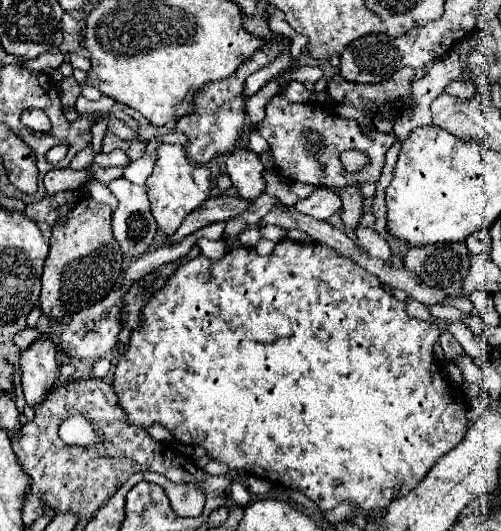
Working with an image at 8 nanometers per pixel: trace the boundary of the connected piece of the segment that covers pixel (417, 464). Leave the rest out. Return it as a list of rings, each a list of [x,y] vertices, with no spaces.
[[[284,238],[268,256],[258,256],[252,248],[240,246],[226,252],[218,262],[200,254],[186,262],[186,266],[180,266],[180,270],[172,274],[172,280],[168,280],[168,286],[152,296],[142,318],[140,330],[134,330],[130,336],[128,352],[120,356],[112,384],[128,420],[144,428],[158,422],[168,428],[176,440],[206,448],[212,460],[224,462],[228,468],[246,468],[246,472],[258,478],[304,492],[320,510],[332,510],[344,500],[350,500],[362,510],[386,510],[392,500],[408,494],[430,472],[436,460],[462,442],[468,432],[468,400],[464,400],[460,386],[447,381],[443,369],[434,360],[432,348],[440,336],[436,324],[410,316],[406,312],[406,302],[400,302],[386,292],[374,274],[366,272],[354,260],[340,256],[326,244]]]

